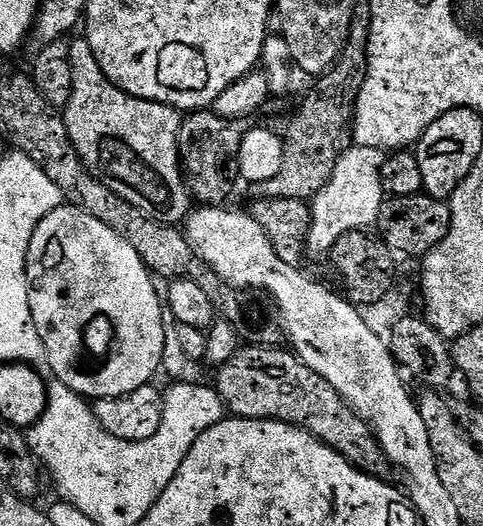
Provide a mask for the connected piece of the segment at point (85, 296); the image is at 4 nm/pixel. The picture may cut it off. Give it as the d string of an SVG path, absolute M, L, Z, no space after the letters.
M64 203L56 211L49 213L44 220L38 224L32 235L32 243L28 247L26 256L26 278L28 279L28 307L30 308L30 321L36 327L40 339L44 343L46 358L50 364L49 372L60 383L64 383L72 391L87 399L101 399L103 397L123 397L140 387L151 384L157 375L158 369L163 368L164 362L164 319L162 318L162 304L156 295L156 287L152 287L152 274L147 269L140 255L112 227L104 227L100 219L92 219L84 211L80 211L75 205Z

